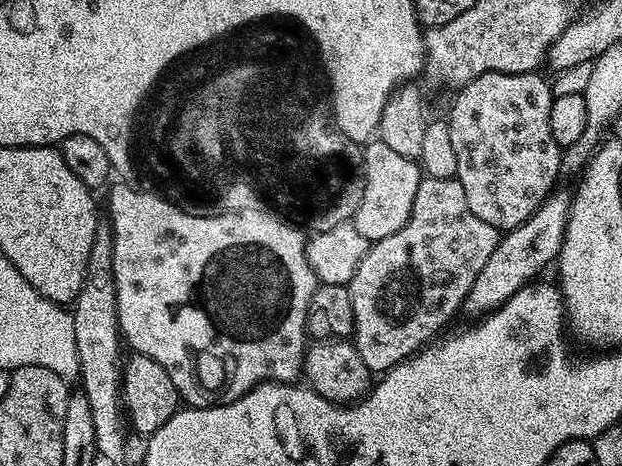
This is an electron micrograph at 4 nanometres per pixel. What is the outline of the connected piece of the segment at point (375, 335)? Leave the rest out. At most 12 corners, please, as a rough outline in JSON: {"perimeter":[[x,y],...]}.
{"perimeter":[[457,178],[347,284],[366,368],[387,372],[463,307],[501,231]]}

